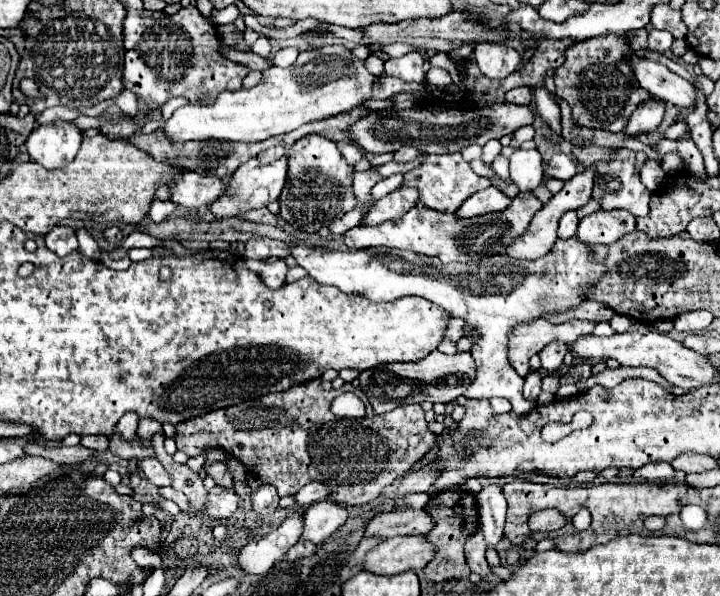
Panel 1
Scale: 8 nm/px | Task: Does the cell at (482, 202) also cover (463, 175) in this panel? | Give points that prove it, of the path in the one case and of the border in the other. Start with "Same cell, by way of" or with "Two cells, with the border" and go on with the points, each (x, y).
Two cells, with the border (455, 214), (455, 211), (458, 211), (458, 208), (463, 206), (464, 202), (471, 195), (477, 194), (491, 185)

